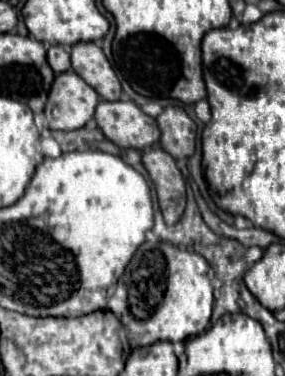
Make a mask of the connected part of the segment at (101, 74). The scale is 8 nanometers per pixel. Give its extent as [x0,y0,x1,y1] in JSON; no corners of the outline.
[71,43,121,101]

